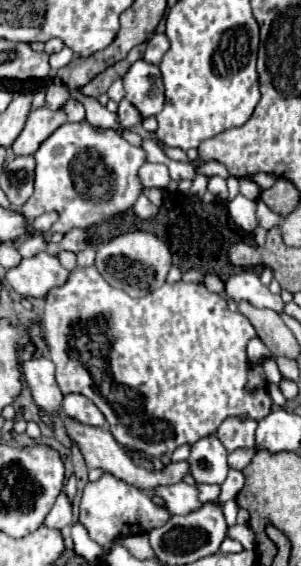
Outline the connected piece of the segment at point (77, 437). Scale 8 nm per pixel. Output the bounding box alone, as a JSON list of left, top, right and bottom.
[62,416,188,490]

